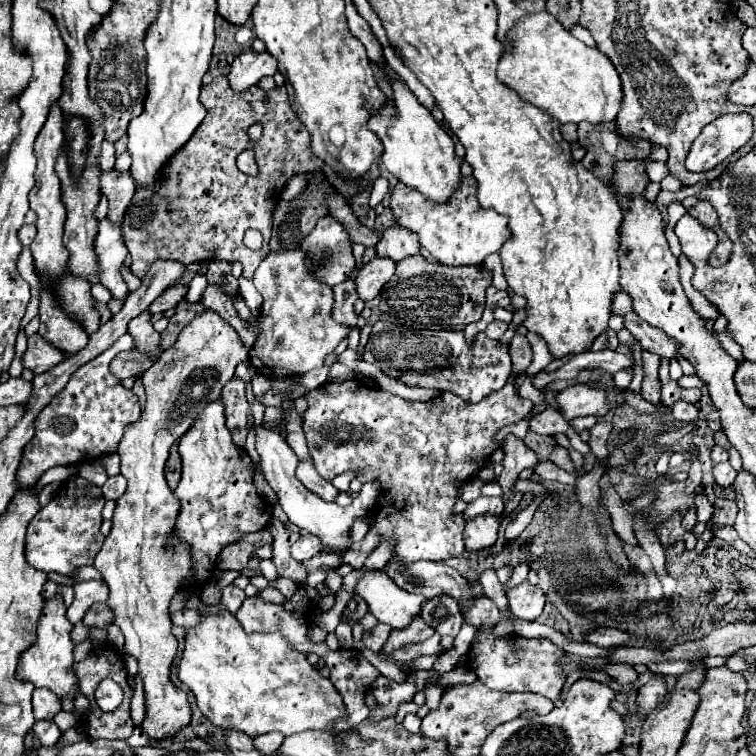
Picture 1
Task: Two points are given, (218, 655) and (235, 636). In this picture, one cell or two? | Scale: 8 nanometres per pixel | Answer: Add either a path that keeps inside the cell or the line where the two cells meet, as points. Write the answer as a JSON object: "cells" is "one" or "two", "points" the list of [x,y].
{"cells":"one","points":[[228,656]]}

